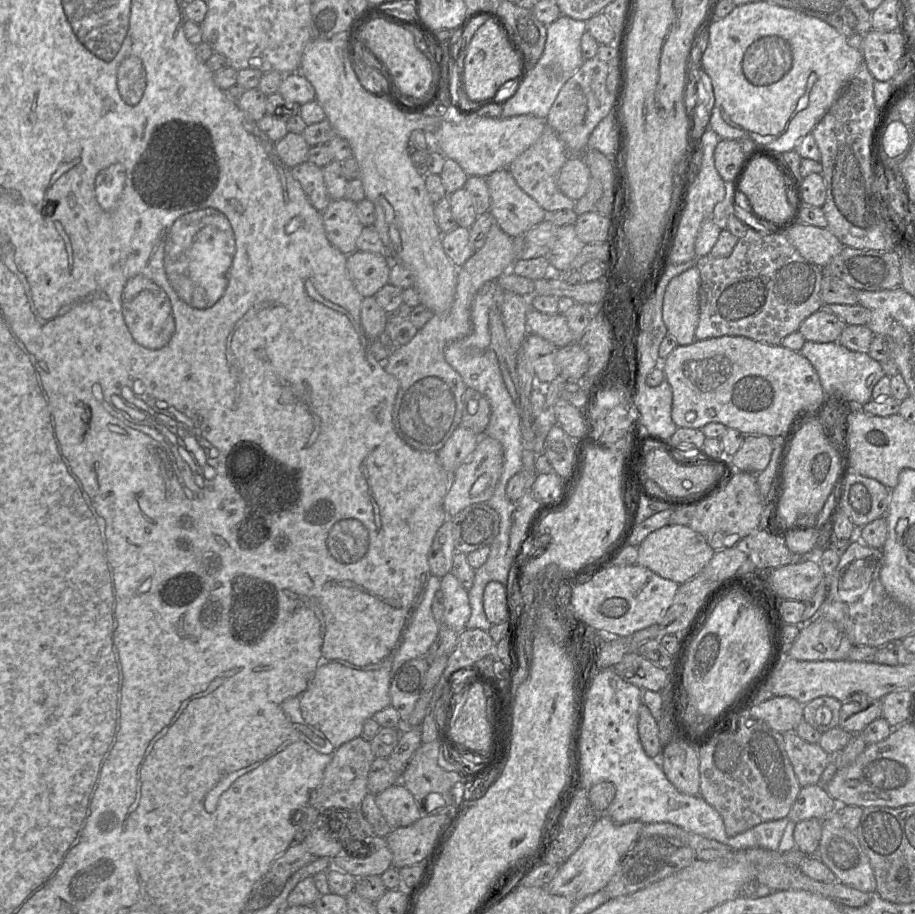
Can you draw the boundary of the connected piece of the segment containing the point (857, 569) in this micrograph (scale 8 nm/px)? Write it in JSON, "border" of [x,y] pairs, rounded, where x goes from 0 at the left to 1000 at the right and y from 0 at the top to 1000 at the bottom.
{"border":[[[932,613],[923,619],[921,632],[916,633],[917,652],[920,658],[933,659],[946,646],[953,627],[955,613]]]}

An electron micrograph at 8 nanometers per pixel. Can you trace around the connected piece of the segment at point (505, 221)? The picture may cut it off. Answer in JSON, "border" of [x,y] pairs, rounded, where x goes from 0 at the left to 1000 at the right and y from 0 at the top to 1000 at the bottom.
{"border":[[[545,185],[530,194],[534,211],[534,232],[546,249],[564,259],[598,237],[598,232],[573,208],[554,185]]]}

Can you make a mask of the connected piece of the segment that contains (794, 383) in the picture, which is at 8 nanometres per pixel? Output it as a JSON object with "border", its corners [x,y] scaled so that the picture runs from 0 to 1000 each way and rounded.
{"border":[[[791,367],[740,377],[727,392],[725,406],[736,431],[733,456],[744,468],[766,469],[774,463],[786,462],[815,475],[854,478],[870,456],[904,443],[894,408],[880,389],[854,376],[836,376],[815,368]]]}

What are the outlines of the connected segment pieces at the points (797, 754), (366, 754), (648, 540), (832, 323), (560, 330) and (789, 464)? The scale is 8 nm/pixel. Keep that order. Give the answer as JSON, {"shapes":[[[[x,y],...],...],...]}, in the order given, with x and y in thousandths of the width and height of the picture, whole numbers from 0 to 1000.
{"shapes":[[[[869,800],[857,801],[857,816],[875,861],[894,858],[898,846],[907,834],[907,826],[895,814],[886,814],[874,807]]],[[[395,805],[373,815],[356,838],[350,857],[341,864],[338,880],[348,887],[357,885],[393,886],[395,879],[402,868],[402,847],[409,830],[404,812]]],[[[728,574],[710,583],[697,596],[696,616],[723,632],[745,639],[761,630],[779,609],[781,602],[752,574]]],[[[896,338],[883,346],[871,362],[883,373],[905,375],[916,373],[925,357],[910,342]]],[[[579,337],[575,345],[577,364],[586,365],[609,381],[626,375],[627,369],[616,344],[596,344]]],[[[881,462],[870,474],[858,503],[845,575],[852,581],[867,581],[877,572],[870,572],[875,563],[893,563],[906,546],[906,538],[917,513],[913,492],[905,485],[896,462]]]]}

